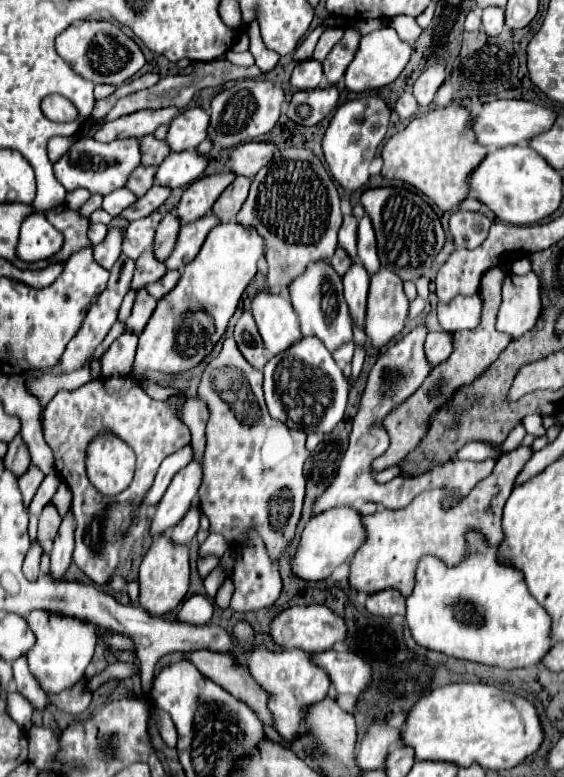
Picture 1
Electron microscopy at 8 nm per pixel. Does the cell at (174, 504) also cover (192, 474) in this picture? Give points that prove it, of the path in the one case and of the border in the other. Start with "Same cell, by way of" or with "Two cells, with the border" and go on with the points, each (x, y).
Same cell, by way of (179, 500)

